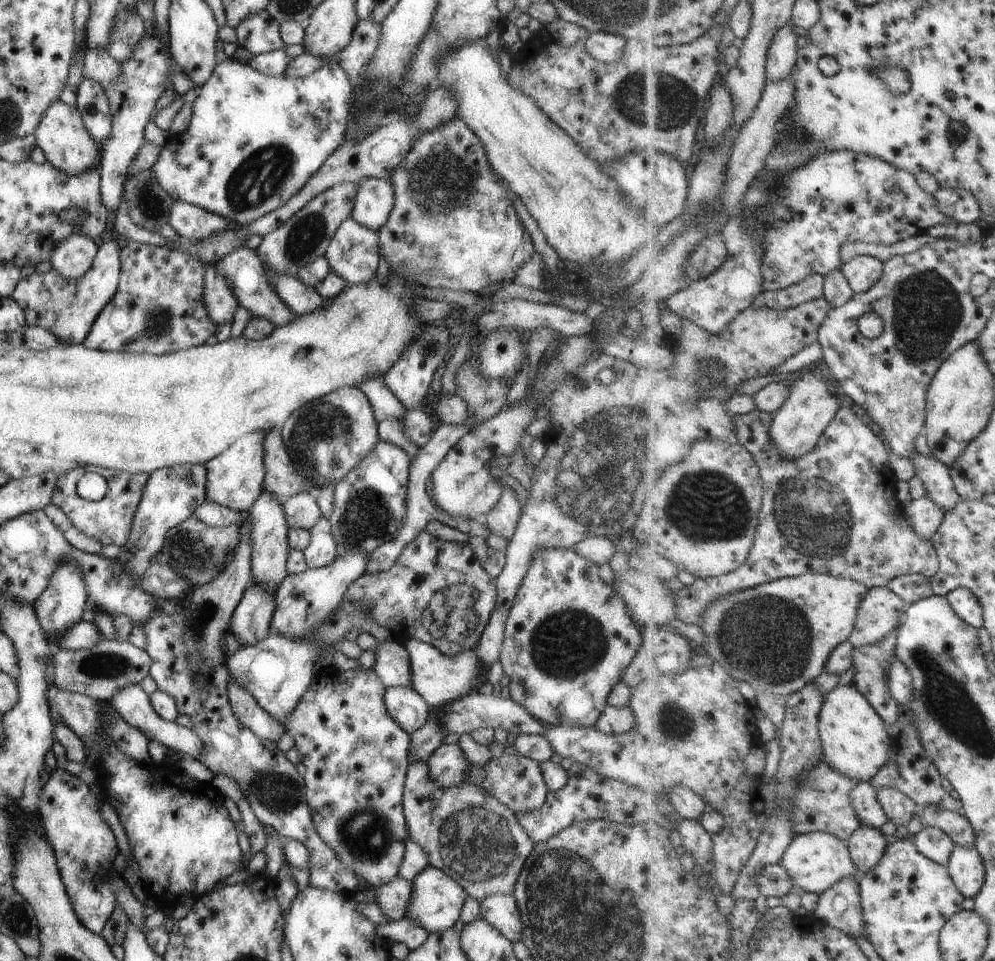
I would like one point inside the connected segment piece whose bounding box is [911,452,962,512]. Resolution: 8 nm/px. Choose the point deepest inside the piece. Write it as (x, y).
(940, 485)

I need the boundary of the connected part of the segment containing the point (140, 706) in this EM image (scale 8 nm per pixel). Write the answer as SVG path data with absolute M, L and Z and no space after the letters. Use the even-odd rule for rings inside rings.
M128 684L116 690L108 703L123 717L123 720L125 720L130 727L136 728L139 732L142 732L148 741L158 742L177 754L183 752L183 754L188 754L194 759L196 756L200 756L202 742L198 735L188 726L182 727L175 721L163 720L152 709L148 694L145 694L139 685Z

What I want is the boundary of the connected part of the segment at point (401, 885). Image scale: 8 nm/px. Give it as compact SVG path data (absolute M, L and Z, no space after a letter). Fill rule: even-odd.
M395 875L389 882L375 888L375 903L389 921L404 917L412 882Z

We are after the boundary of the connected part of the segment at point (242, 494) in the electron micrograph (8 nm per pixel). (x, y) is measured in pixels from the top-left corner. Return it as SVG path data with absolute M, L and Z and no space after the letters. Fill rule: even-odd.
M255 431L239 437L224 451L204 462L206 470L205 500L245 513L261 492L264 479L264 460L262 440L267 431Z

